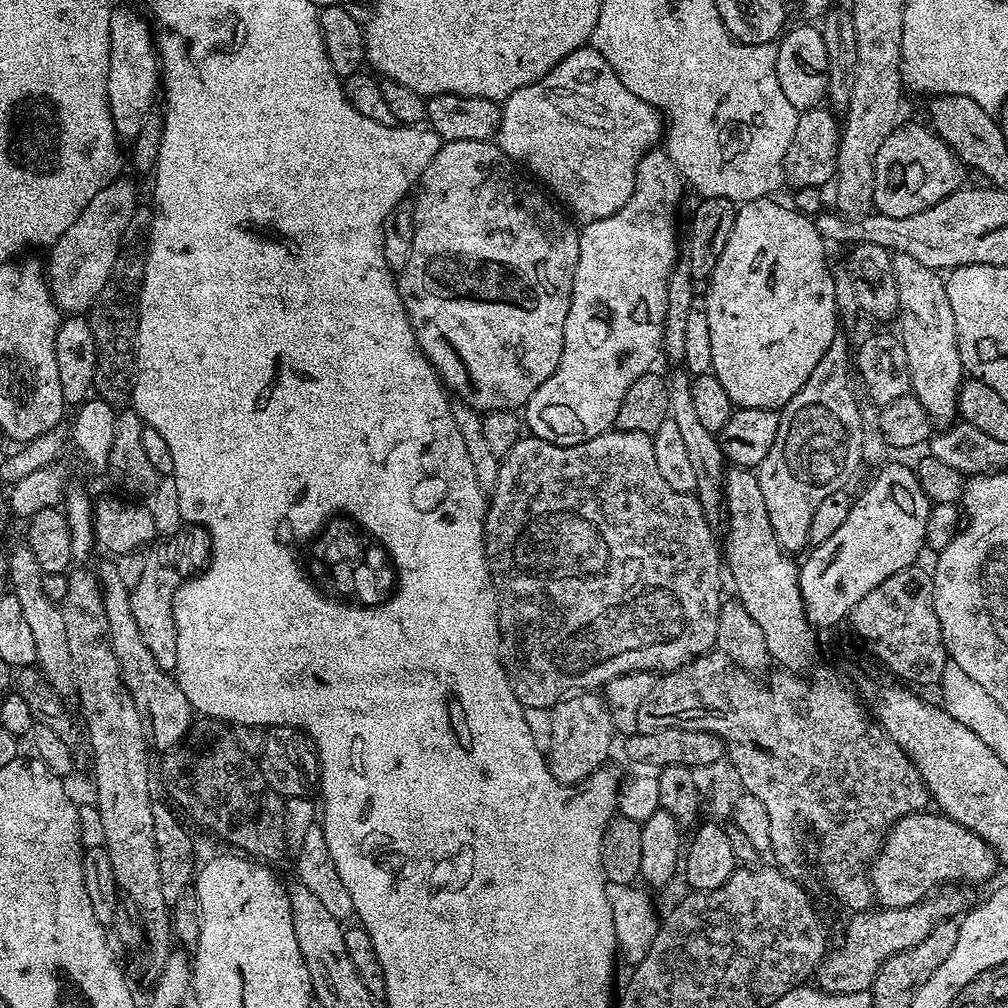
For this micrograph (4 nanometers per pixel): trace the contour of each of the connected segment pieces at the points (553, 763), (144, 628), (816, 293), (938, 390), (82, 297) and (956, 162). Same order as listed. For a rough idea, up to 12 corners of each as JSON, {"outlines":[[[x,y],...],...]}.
{"outlines":[[[580,690],[552,705],[550,774],[575,786],[607,761],[603,699]],[[181,526],[147,549],[130,610],[154,662],[178,662],[174,586],[197,543]],[[745,200],[707,277],[712,372],[783,408],[838,334],[815,219]],[[895,253],[911,395],[957,419],[966,379],[939,271]],[[117,178],[47,249],[64,314],[84,314],[112,279],[138,184]],[[901,123],[878,149],[877,213],[906,218],[965,187],[931,127]]]}

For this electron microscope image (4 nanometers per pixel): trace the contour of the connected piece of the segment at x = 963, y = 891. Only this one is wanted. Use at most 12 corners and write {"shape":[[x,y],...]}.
{"shape":[[948,886],[909,908],[852,912],[814,973],[826,992],[869,991],[894,954],[973,907]]}

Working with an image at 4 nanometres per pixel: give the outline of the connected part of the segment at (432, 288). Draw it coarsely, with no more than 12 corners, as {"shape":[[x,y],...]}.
{"shape":[[492,140],[414,189],[398,274],[455,399],[558,370],[577,225]]}

